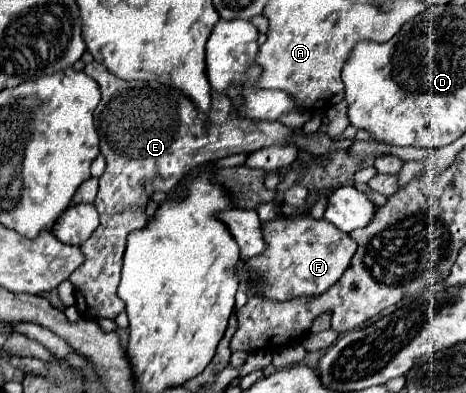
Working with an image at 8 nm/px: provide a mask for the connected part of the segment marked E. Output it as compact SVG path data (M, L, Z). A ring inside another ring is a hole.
M92 61L84 67L84 73L92 77L102 91L102 101L96 107L96 129L100 135L100 153L106 157L106 171L100 177L100 191L96 195L96 209L100 213L100 227L92 233L88 241L80 245L80 251L84 255L84 263L70 275L70 283L74 285L76 295L76 307L84 319L100 319L108 317L114 319L120 311L124 311L124 301L118 299L116 287L120 283L120 267L122 267L122 255L126 247L126 235L134 229L142 229L148 221L144 209L146 201L154 191L170 193L180 179L194 169L196 165L216 161L234 153L254 153L262 147L270 145L288 145L294 143L296 135L300 131L286 127L284 123L250 123L246 119L234 119L230 115L230 99L226 95L218 95L212 91L214 99L214 115L200 113L188 97L184 97L180 91L154 83L154 81L122 81L114 77L102 63Z

